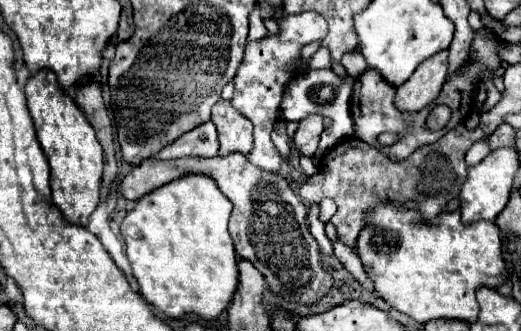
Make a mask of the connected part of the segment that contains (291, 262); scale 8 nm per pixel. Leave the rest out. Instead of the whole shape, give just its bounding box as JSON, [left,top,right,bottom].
[120,154,332,304]

